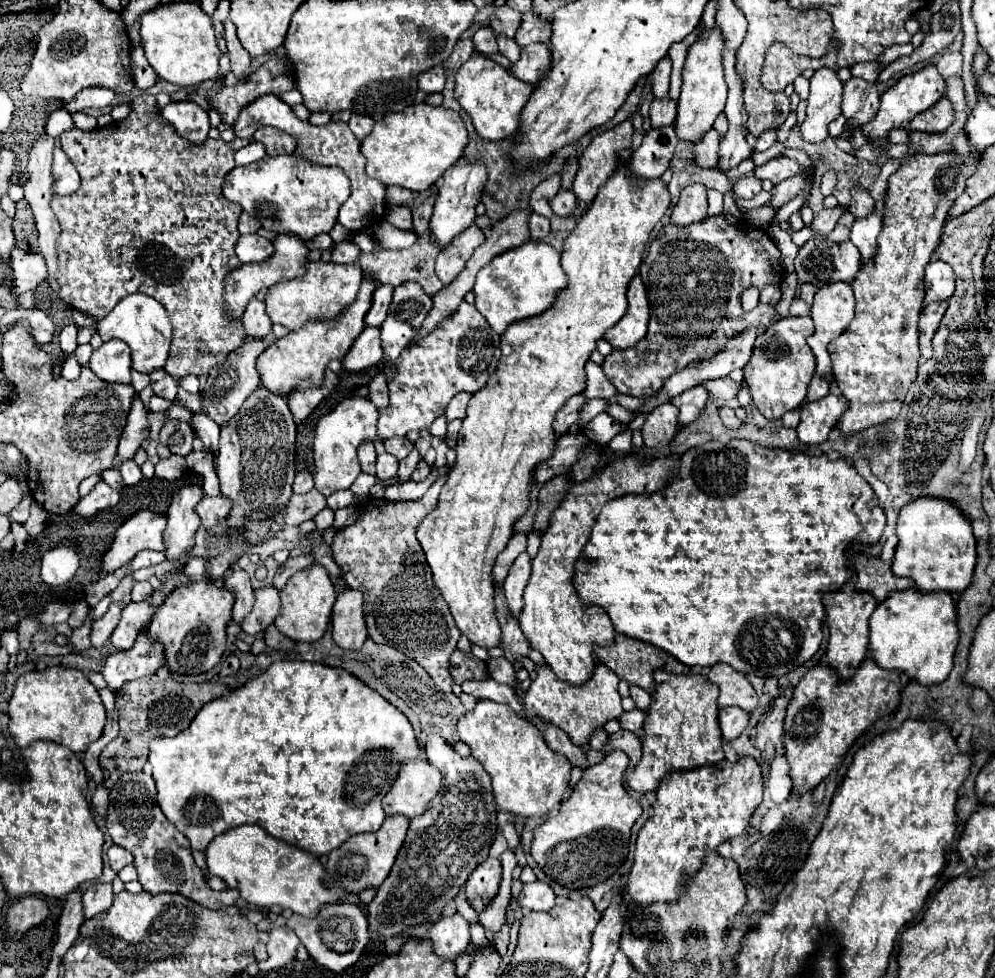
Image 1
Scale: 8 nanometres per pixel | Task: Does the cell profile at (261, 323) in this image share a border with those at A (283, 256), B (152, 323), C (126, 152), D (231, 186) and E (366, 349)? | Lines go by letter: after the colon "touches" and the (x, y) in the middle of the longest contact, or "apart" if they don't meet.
A: touches (246, 306)
B: apart
C: touches (243, 327)
D: apart
E: apart

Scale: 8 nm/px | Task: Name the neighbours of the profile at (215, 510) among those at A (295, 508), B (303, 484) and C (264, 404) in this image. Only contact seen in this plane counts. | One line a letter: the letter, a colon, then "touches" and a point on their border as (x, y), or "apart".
A: apart
B: apart
C: touches (229, 500)

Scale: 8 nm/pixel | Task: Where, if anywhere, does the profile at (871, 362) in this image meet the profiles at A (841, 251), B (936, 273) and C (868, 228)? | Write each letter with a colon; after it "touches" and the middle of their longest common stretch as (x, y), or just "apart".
A: touches (857, 273)
B: touches (924, 281)
C: touches (876, 242)

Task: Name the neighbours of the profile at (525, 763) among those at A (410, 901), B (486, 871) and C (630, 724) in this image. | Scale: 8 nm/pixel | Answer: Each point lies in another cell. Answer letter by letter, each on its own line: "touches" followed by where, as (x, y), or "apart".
A: touches (489, 778)
B: apart
C: apart

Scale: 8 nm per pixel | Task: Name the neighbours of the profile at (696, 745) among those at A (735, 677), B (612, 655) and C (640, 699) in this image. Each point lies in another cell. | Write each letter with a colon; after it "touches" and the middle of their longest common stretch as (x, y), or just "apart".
A: touches (718, 689)
B: touches (668, 673)
C: touches (650, 704)

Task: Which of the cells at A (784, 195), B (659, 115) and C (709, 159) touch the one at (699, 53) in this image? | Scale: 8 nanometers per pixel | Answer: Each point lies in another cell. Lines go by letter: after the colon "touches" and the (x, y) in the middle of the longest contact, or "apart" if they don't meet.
A: apart
B: touches (676, 113)
C: touches (702, 136)

